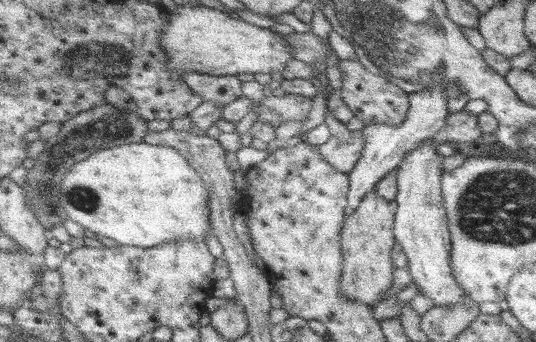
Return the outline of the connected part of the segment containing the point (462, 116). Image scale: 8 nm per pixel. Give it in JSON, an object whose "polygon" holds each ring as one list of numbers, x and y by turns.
{"polygon":[[463,109,448,118,449,125,445,128,446,141,456,143,470,143,482,137,483,129,478,114]]}

